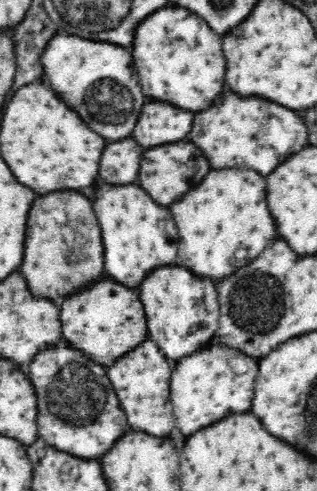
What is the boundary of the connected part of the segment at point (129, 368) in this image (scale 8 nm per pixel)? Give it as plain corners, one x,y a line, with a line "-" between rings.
149,339
118,358
112,367
106,369
131,430
145,432
157,438
167,438
173,432
175,417
170,399
170,378
173,369
167,357
159,350
159,345

